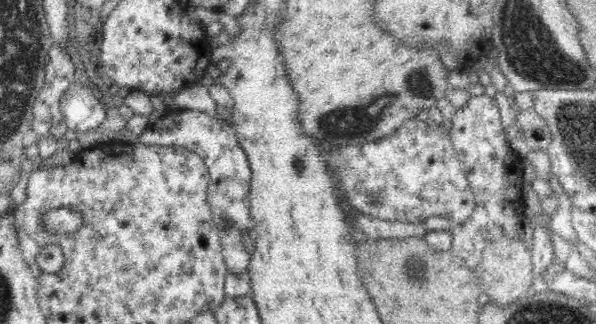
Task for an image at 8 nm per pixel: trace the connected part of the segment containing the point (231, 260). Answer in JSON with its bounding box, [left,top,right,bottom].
[220,228,249,274]

